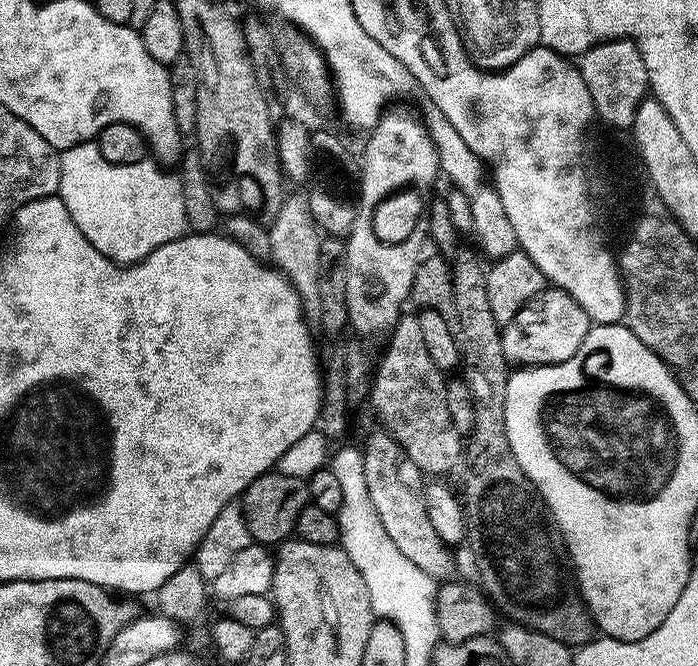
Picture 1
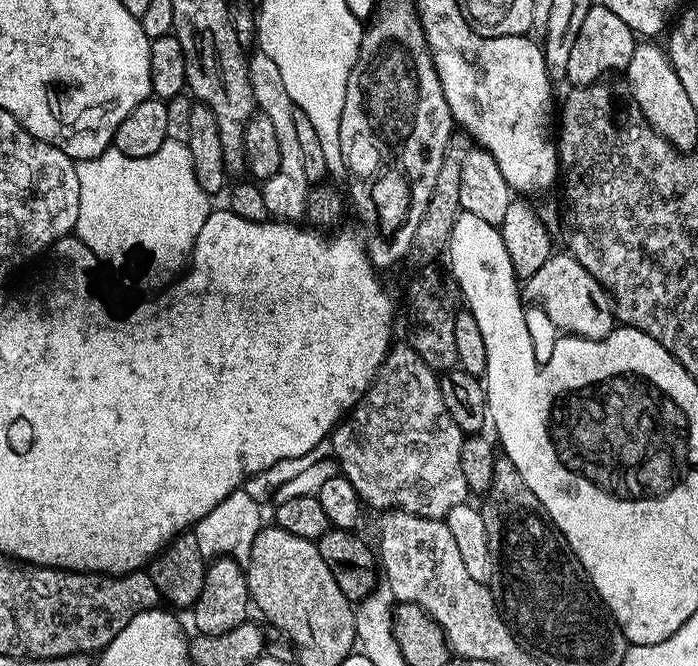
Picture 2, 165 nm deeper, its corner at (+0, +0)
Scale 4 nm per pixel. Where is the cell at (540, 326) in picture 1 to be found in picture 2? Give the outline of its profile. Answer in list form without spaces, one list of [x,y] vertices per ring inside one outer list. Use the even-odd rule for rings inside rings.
[[[553,254],[536,274],[526,280],[526,286],[532,291],[532,296],[544,307],[548,320],[561,333],[570,336],[580,336],[584,340],[605,340],[614,330],[614,305],[609,296],[594,277],[592,277],[571,254]]]

